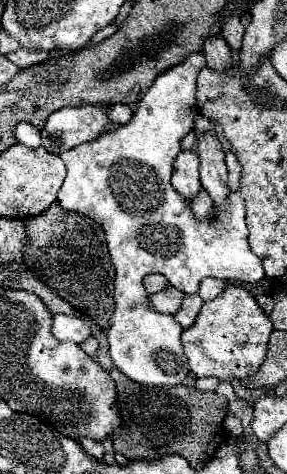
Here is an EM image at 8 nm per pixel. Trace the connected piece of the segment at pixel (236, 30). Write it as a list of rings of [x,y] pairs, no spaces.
[[[227,16],[221,28],[221,36],[227,40],[227,44],[231,46],[233,52],[237,52],[241,48],[241,40],[243,40],[243,24],[239,20],[239,16]]]

